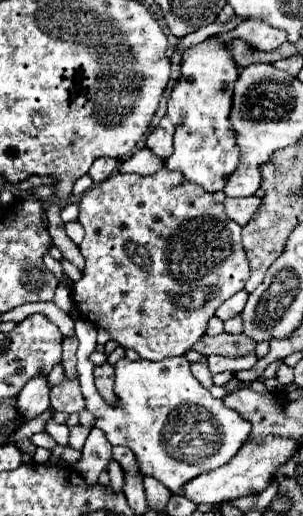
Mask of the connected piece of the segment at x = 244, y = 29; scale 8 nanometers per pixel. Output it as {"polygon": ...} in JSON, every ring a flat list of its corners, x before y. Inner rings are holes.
{"polygon":[[246,19,236,29,226,33,217,34,209,39,218,39,222,42,229,42,233,39,244,39,248,45,252,45,256,51,274,51,286,41,286,33,278,31,262,21]]}

